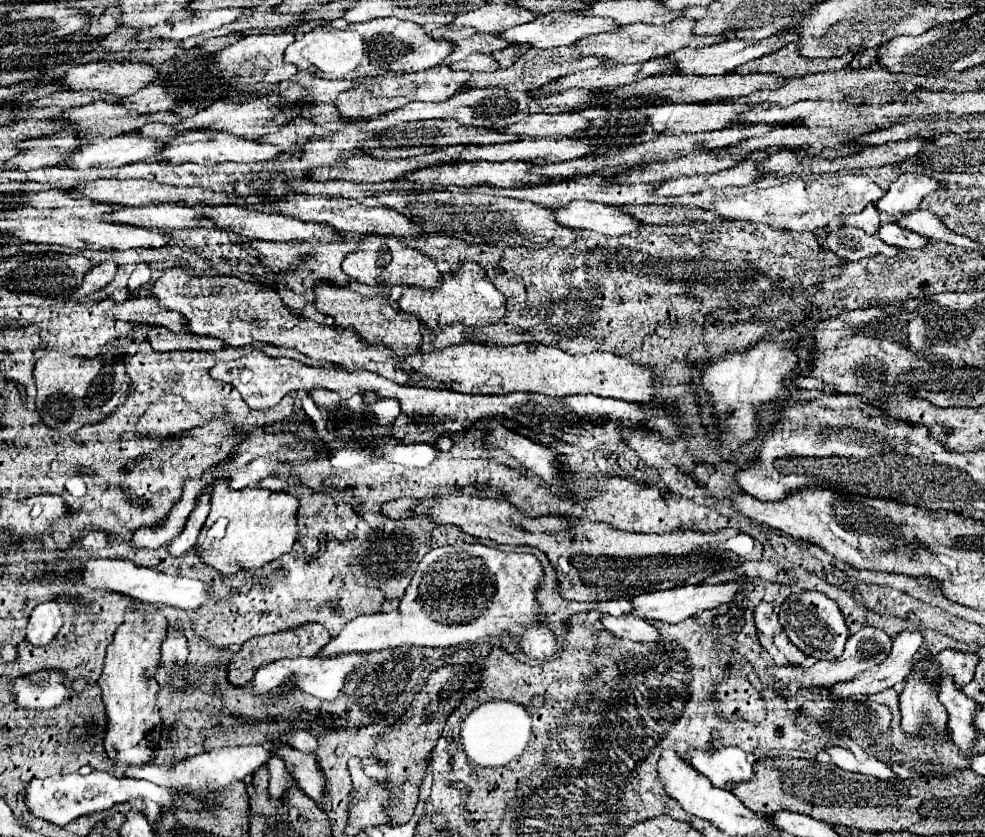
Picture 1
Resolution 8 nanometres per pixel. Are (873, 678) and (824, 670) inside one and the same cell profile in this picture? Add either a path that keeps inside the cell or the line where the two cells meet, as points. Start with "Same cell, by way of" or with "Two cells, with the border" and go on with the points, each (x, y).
Two cells, with the border (826, 695), (826, 689), (829, 686), (844, 681), (851, 681), (854, 677), (859, 676), (862, 671), (876, 668), (876, 665), (885, 661), (888, 655)

